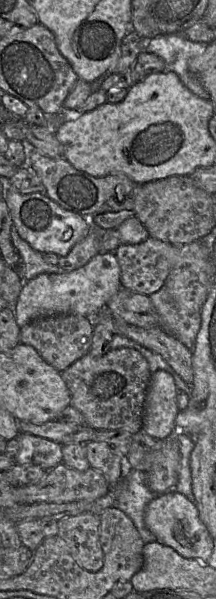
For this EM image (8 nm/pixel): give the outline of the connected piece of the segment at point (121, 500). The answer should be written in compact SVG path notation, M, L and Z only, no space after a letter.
M127 467L122 481L116 485L119 487L116 508L132 519L145 544L156 541L156 536L145 525L144 515L149 502L158 495L148 488L145 473Z

